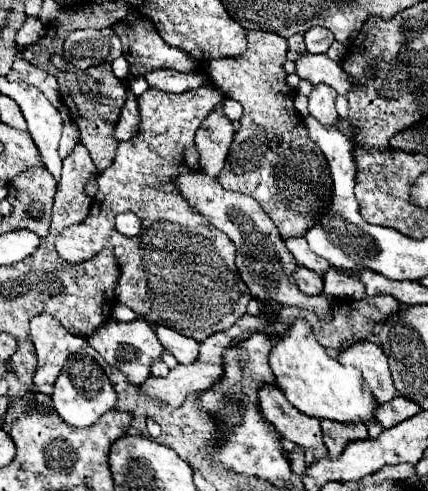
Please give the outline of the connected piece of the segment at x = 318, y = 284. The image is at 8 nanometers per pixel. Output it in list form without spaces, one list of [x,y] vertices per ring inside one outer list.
[[[303,266],[297,268],[297,272],[295,272],[295,284],[305,294],[321,294],[323,292],[323,276],[313,270],[307,270]]]

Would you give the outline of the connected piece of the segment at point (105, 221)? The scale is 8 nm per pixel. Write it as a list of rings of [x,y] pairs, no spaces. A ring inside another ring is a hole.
[[[213,84],[183,94],[145,90],[139,98],[139,130],[127,142],[119,142],[113,164],[97,178],[99,190],[93,196],[89,216],[55,238],[57,254],[71,264],[109,248],[121,270],[117,300],[143,320],[165,324],[197,342],[229,328],[247,312],[251,300],[251,292],[235,268],[233,242],[195,212],[175,184],[177,176],[199,172],[195,132],[223,98],[223,92]],[[125,210],[133,210],[141,218],[141,232],[133,238],[115,230],[115,216]]]

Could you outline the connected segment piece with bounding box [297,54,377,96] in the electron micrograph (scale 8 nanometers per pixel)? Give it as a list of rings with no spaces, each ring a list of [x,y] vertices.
[[[303,54],[297,60],[297,74],[299,78],[307,78],[313,84],[327,84],[331,88],[337,90],[337,94],[349,94],[355,86],[365,86],[367,78],[375,76],[375,68],[373,64],[369,64],[369,68],[365,70],[363,78],[351,78],[341,66],[339,62],[333,62],[327,54]]]

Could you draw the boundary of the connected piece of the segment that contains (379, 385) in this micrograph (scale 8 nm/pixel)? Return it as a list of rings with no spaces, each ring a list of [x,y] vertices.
[[[357,342],[347,350],[339,352],[337,360],[341,364],[351,364],[361,370],[363,386],[373,394],[373,398],[383,404],[395,398],[395,388],[391,372],[387,366],[387,356],[373,342]]]

